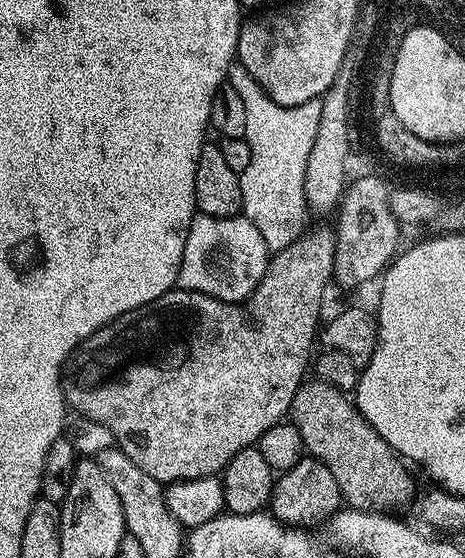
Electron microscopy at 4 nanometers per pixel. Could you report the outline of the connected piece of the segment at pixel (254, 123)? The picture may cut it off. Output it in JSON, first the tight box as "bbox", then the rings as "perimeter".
{"bbox":[227,63,323,254],"perimeter":[[[240,63],[230,68],[227,84],[235,87],[247,111],[244,139],[250,145],[250,162],[247,169],[239,174],[243,215],[259,227],[259,235],[263,235],[270,254],[275,254],[291,247],[295,239],[306,232],[305,220],[311,217],[303,183],[307,175],[307,159],[319,132],[319,115],[323,115],[323,107],[320,100],[299,103],[295,107],[275,103]]]}

